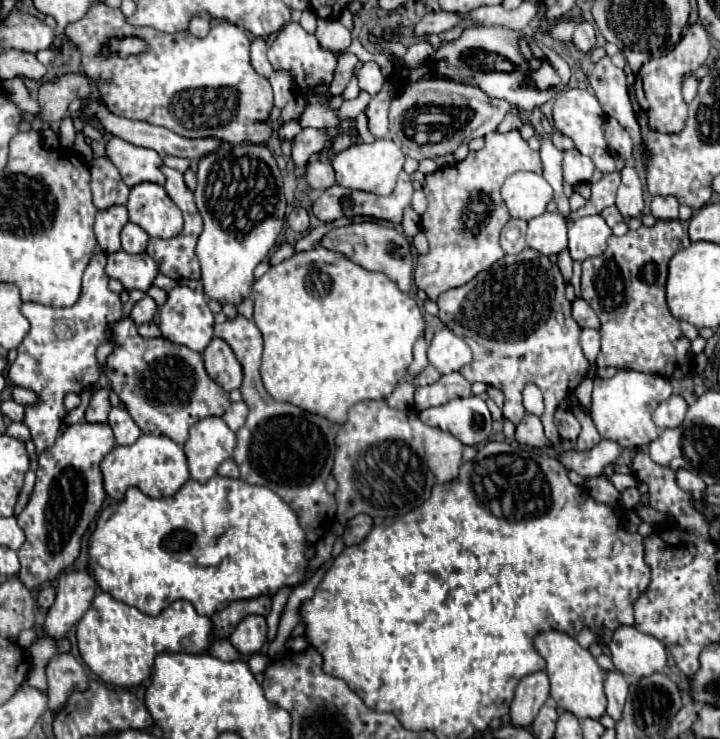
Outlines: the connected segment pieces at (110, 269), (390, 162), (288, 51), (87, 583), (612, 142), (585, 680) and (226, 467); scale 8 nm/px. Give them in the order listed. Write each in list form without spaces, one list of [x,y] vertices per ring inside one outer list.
[[[118,250],[108,254],[106,274],[124,284],[125,289],[120,293],[120,299],[125,303],[129,298],[129,290],[148,290],[152,286],[154,278],[158,276],[158,262],[146,252],[130,256],[128,252]]]
[[[380,138],[380,140],[374,140],[372,144],[354,144],[354,146],[342,150],[340,154],[336,154],[332,158],[332,166],[336,172],[336,182],[340,186],[386,196],[394,190],[396,178],[402,172],[404,160],[406,160],[406,156],[400,150],[400,146],[396,146],[392,140]]]
[[[296,22],[286,24],[278,32],[276,40],[272,42],[272,46],[268,50],[268,58],[276,70],[288,70],[294,76],[296,90],[300,90],[300,92],[326,92],[332,82],[334,68],[336,68],[336,56],[328,50],[322,50],[316,36],[308,34]]]
[[[88,568],[60,574],[56,600],[48,610],[44,632],[52,638],[62,638],[84,616],[96,596],[98,584]]]
[[[608,118],[606,120],[606,124],[604,124],[604,136],[606,136],[608,148],[612,150],[612,154],[616,154],[622,160],[632,158],[634,144],[632,144],[628,132],[614,118]]]
[[[542,632],[534,640],[536,650],[546,660],[546,674],[550,678],[550,696],[562,708],[572,712],[576,718],[600,720],[606,714],[606,694],[604,694],[604,672],[596,664],[594,656],[584,650],[574,638],[564,632]]]
[[[226,460],[226,462],[220,464],[218,474],[220,476],[228,476],[228,478],[238,478],[240,476],[240,470],[238,470],[238,466],[236,466],[234,460]]]

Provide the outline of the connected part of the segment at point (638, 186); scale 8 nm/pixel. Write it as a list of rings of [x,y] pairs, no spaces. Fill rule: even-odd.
[[[622,168],[622,184],[616,194],[616,208],[624,218],[638,218],[644,208],[644,188],[634,168]]]

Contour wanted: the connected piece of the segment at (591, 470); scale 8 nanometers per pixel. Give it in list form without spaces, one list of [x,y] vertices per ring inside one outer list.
[[[602,440],[590,452],[568,450],[568,452],[562,452],[558,460],[564,464],[566,470],[574,470],[582,478],[592,478],[592,476],[600,476],[604,468],[618,458],[620,452],[622,448],[616,442]]]

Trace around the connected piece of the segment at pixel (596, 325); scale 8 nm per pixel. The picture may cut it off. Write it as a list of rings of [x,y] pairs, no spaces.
[[[582,298],[574,300],[574,304],[572,304],[572,316],[580,324],[580,328],[600,330],[600,320],[598,320],[596,312],[590,308],[590,304],[586,304],[586,300],[582,300]]]

